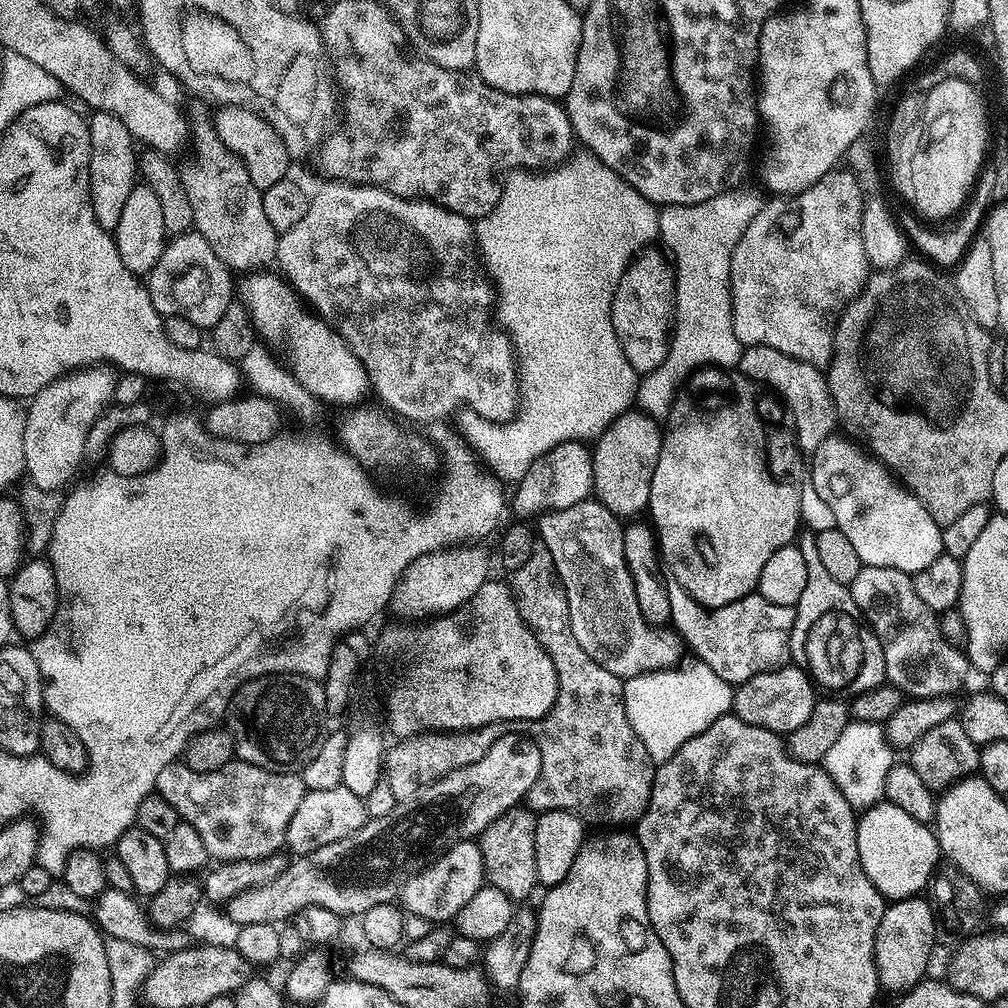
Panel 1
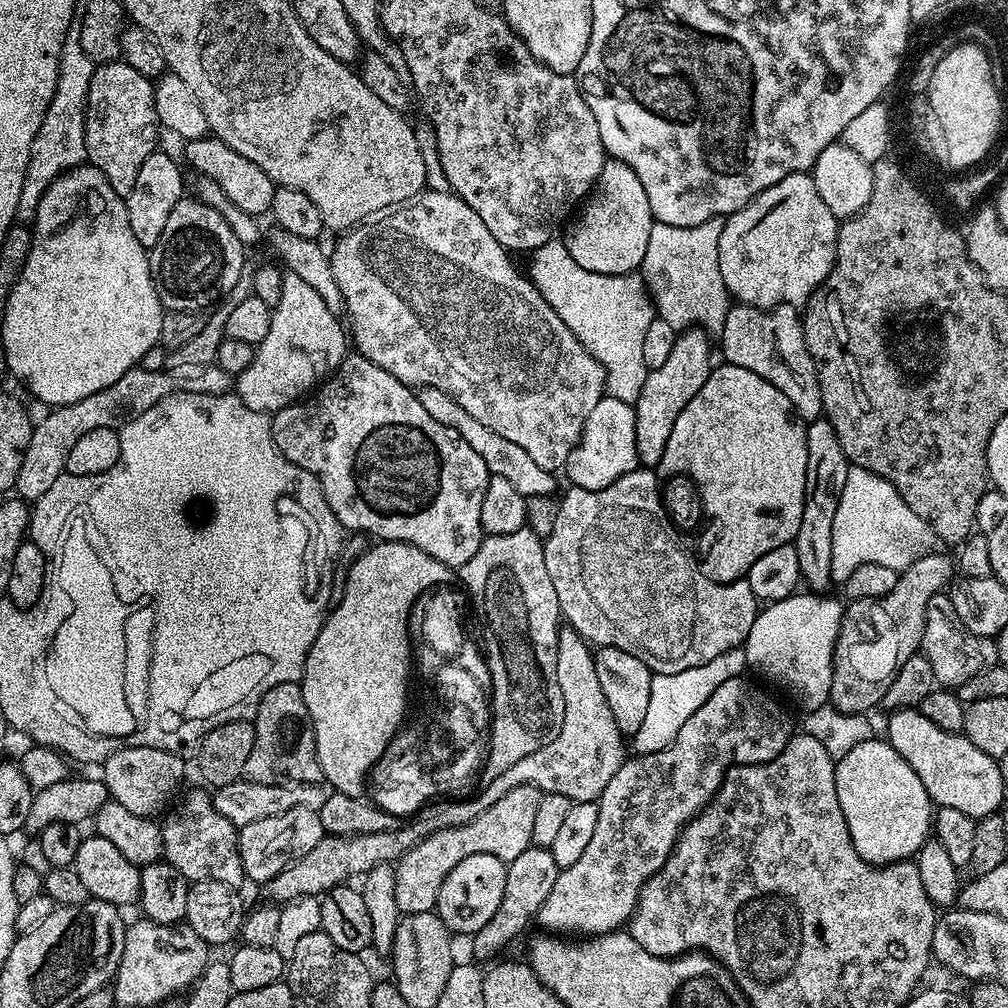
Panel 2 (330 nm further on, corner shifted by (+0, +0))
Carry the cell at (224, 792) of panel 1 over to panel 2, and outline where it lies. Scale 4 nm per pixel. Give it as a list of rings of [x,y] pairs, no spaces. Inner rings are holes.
[[[192,791],[162,822],[163,859],[174,866],[189,882],[223,882],[231,888],[241,889],[246,882],[241,864],[237,827],[218,814],[211,793]]]

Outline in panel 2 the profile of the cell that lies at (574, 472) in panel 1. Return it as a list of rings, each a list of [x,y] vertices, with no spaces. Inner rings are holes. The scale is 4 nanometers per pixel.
[[[607,394],[600,399],[598,406],[590,410],[590,418],[586,418],[586,426],[566,465],[567,483],[571,487],[602,490],[622,474],[630,474],[638,467],[634,442],[635,417],[636,409],[633,405]]]

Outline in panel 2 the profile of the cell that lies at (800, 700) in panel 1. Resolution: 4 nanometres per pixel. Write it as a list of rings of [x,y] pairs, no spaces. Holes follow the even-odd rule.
[[[932,550],[920,556],[909,568],[899,573],[894,590],[890,590],[884,597],[853,600],[845,607],[844,617],[840,623],[840,637],[836,640],[836,653],[832,659],[831,707],[846,714],[871,713],[871,708],[883,701],[886,690],[896,674],[896,669],[901,668],[911,656],[917,655],[920,639],[924,633],[924,619],[926,610],[930,606],[930,598],[943,593],[954,576],[953,557],[943,556],[942,553],[936,551]],[[888,612],[896,612],[896,620]]]

